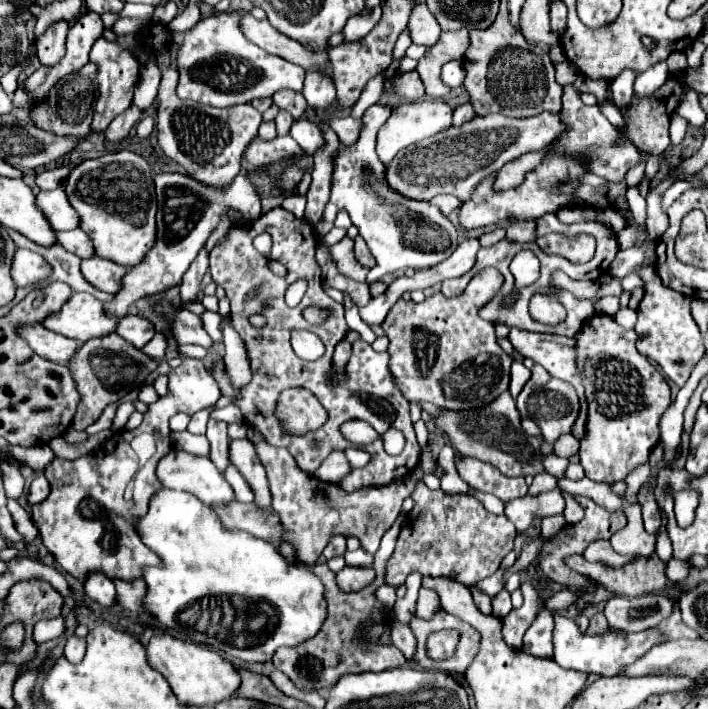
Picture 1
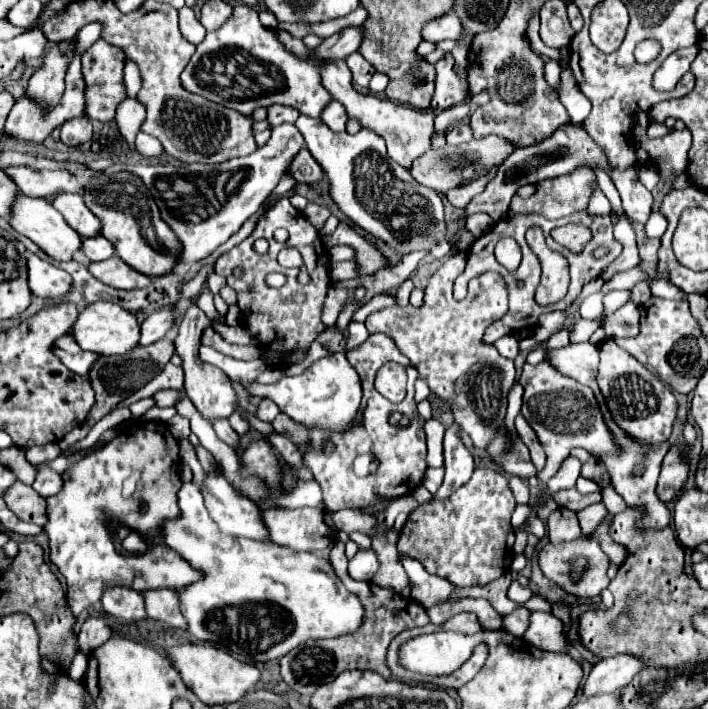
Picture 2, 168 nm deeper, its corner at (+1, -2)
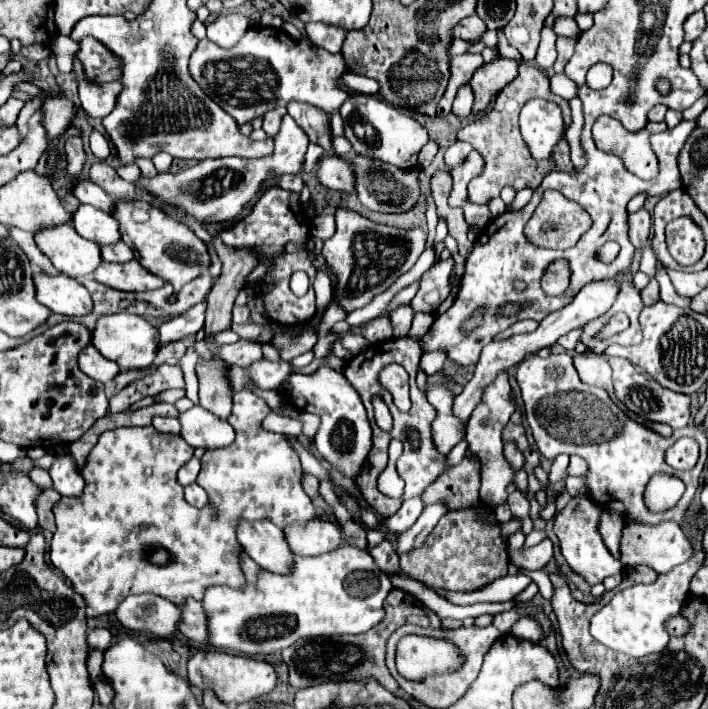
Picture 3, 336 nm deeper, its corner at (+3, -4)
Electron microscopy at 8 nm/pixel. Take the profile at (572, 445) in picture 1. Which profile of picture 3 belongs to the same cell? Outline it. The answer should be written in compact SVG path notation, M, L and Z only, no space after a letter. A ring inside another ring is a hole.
M572 455L570 457L569 463L569 476L582 476L585 474L588 468L587 463L577 455Z

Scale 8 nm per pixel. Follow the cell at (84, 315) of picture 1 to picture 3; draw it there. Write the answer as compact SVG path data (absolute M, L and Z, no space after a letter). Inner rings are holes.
M129 313L101 315L93 329L93 347L97 347L101 355L113 359L121 369L151 365L157 353L157 343L159 343L157 329L149 325L145 319L141 319L139 315L129 315Z

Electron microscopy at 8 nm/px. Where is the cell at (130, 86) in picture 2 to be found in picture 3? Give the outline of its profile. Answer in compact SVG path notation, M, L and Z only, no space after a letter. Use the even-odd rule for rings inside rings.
M79 81L81 107L91 117L101 117L103 119L105 115L109 115L109 111L113 111L115 107L119 91L121 91L119 81L105 83L105 85Z

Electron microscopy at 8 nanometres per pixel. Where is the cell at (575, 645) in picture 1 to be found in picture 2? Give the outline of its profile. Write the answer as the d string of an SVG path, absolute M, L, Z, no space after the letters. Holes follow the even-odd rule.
M531 613L529 627L523 633L523 639L539 649L547 649L553 653L565 653L567 645L571 645L561 629L561 621L553 617L553 613Z

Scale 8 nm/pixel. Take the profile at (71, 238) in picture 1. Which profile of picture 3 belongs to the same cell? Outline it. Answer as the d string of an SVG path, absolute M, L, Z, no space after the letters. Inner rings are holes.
M117 241L109 247L101 247L101 257L103 261L111 261L111 263L125 263L133 259L133 249L127 247L125 243Z

